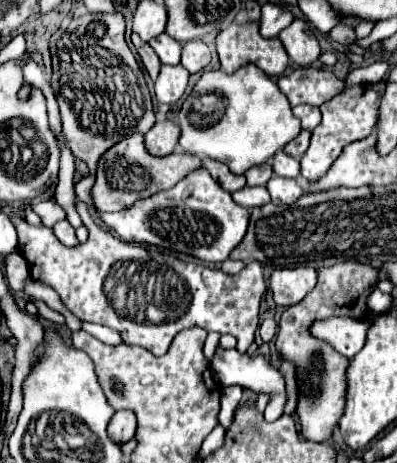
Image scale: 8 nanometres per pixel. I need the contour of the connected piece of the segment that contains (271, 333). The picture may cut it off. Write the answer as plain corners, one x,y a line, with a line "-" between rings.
273,317
265,319
265,321
261,323
261,327
259,327
259,335
261,335
261,339
263,339
265,343
269,343
269,341
275,337
275,333
277,333
277,321
275,321

